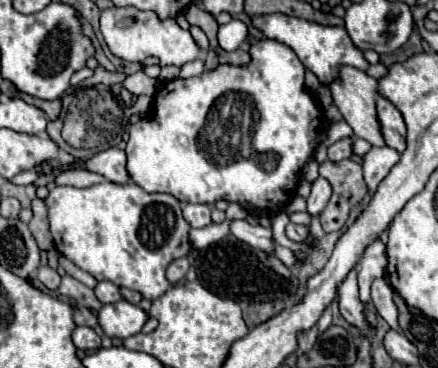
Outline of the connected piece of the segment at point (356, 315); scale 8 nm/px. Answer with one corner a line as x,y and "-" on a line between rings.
353,267
343,283
337,285
337,301
339,301
339,311
347,319
347,323
359,327
367,337
373,335
373,329
365,323
363,317
363,305
359,301
359,287
357,287
357,267

